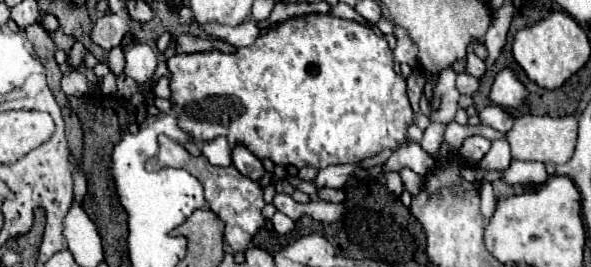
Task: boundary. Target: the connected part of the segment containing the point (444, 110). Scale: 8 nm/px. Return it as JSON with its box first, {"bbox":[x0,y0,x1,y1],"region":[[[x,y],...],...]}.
{"bbox":[431,68,459,124],"region":[[[445,68],[443,72],[439,72],[439,82],[437,82],[437,86],[433,90],[433,98],[431,98],[431,106],[439,108],[439,110],[431,110],[433,122],[447,124],[455,118],[457,100],[459,100],[459,92],[455,88],[455,78],[457,78],[457,74],[453,72],[453,68]]]}

